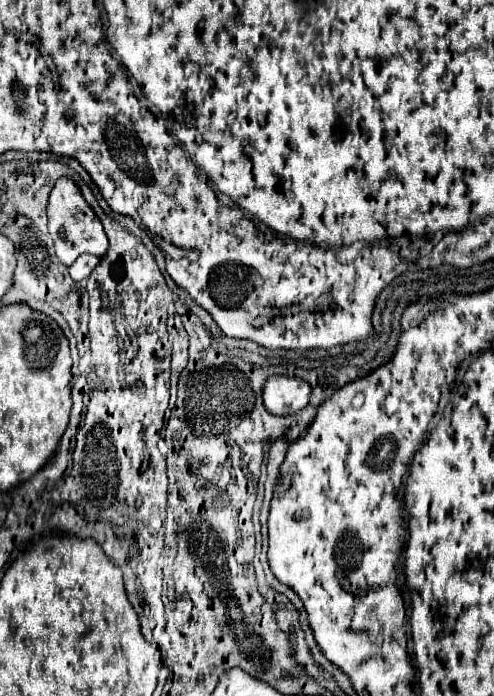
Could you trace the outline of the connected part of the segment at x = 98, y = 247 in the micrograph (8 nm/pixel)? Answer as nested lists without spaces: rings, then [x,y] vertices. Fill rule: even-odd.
[[[60,178],[54,184],[52,192],[50,192],[50,200],[48,200],[48,230],[50,230],[50,236],[54,240],[56,256],[58,256],[58,260],[64,266],[70,266],[82,254],[70,266],[70,278],[74,282],[86,280],[88,274],[92,274],[92,270],[96,270],[96,266],[100,264],[100,258],[108,252],[108,238],[104,234],[102,222],[96,218],[96,214],[92,212],[92,208],[82,198],[80,188],[70,178]]]

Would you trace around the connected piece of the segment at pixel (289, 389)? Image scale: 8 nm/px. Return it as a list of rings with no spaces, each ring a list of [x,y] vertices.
[[[272,376],[264,384],[264,406],[276,416],[298,414],[310,402],[310,386],[300,378]]]

